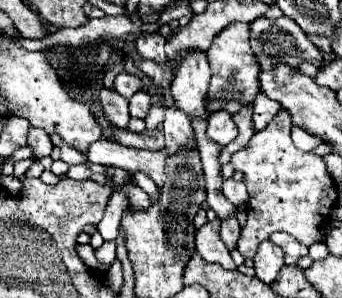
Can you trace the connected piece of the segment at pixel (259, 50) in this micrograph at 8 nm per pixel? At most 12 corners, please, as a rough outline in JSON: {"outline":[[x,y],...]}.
{"outline":[[288,16],[254,20],[250,44],[262,68],[322,66],[320,50]]}

